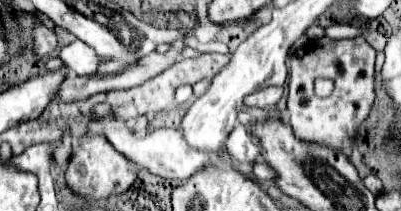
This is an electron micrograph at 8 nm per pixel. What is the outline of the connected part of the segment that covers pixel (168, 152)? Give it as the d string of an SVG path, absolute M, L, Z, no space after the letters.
M97 105L95 107L95 115L97 115L97 121L103 125L103 131L105 131L109 143L119 153L123 153L131 161L137 161L141 167L145 167L149 171L159 171L161 177L169 177L169 179L177 179L177 181L187 181L193 173L201 171L211 161L209 153L187 149L187 145L183 145L183 139L181 139L179 131L161 129L161 131L153 131L151 137L143 137L143 135L133 133L133 129L129 125L125 125L123 121L115 121L111 117L111 111L107 109L107 105Z

